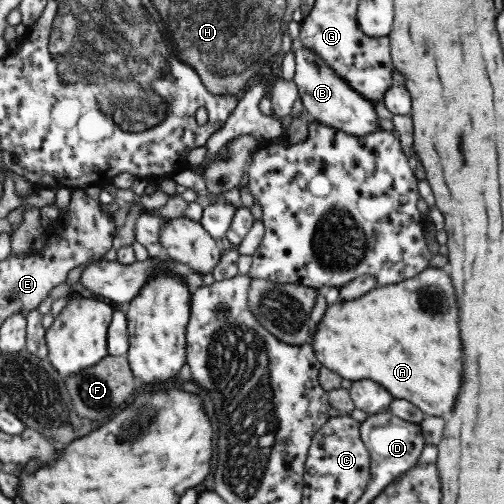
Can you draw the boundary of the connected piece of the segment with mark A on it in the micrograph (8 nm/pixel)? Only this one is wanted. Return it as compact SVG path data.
M428 267L419 275L376 287L350 302L327 307L310 338L322 367L352 382L370 380L383 387L394 399L408 400L426 416L447 418L453 411L464 376L464 354L460 340L459 306L453 282L446 268Z

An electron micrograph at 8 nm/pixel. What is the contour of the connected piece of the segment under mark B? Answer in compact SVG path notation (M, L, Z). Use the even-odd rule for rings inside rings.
M301 44L295 46L294 54L296 66L293 81L298 87L302 104L311 120L354 136L366 136L379 129L379 116L374 104L359 92L352 90L352 87L348 86L348 83L342 80L321 56Z

